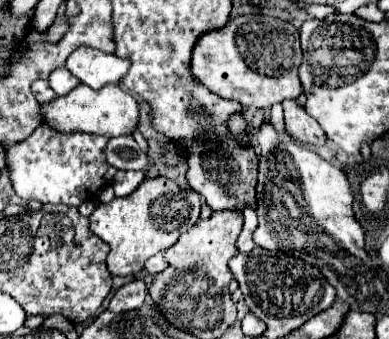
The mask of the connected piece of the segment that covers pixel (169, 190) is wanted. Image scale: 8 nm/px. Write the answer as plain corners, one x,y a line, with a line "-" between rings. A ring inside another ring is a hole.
166,177
144,179
144,183
128,197
116,197
108,205
100,205
90,215
90,231
110,245
108,271
112,275
128,277
144,271
146,259
172,247
182,233
190,229
200,217
200,195
180,189

